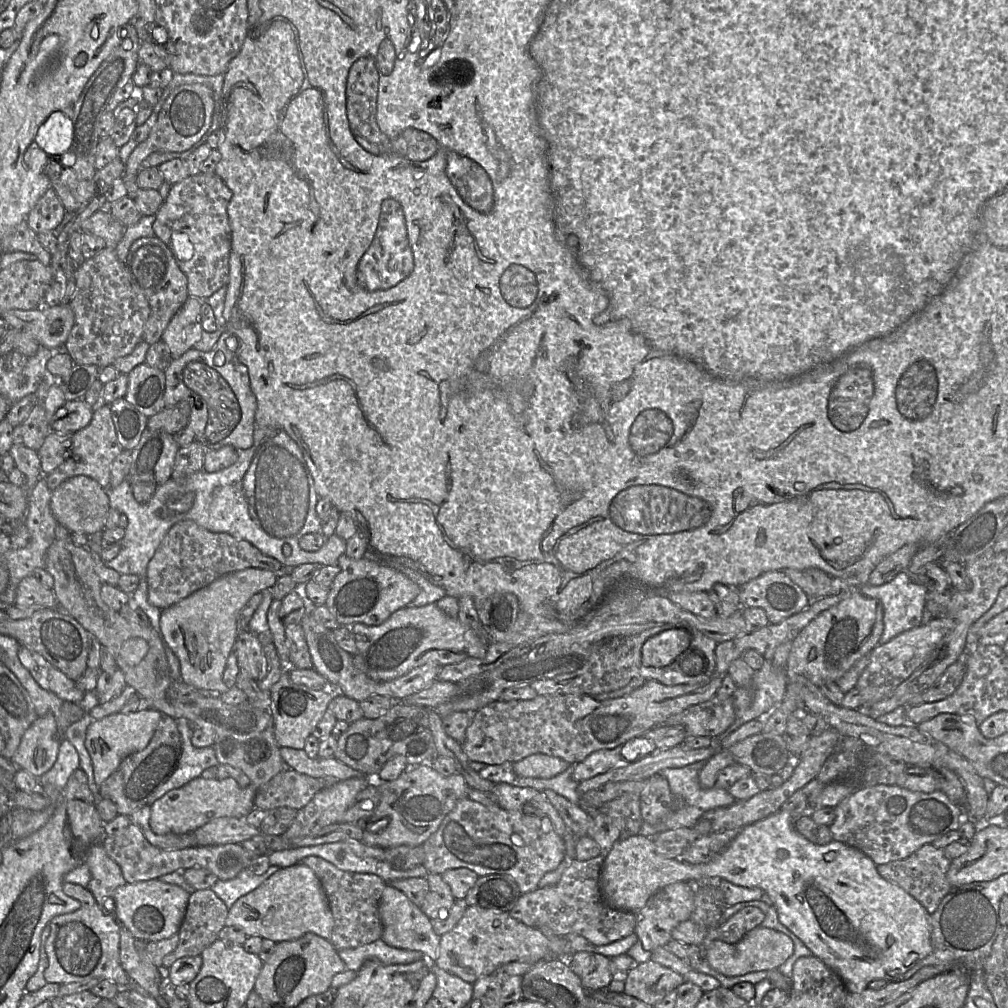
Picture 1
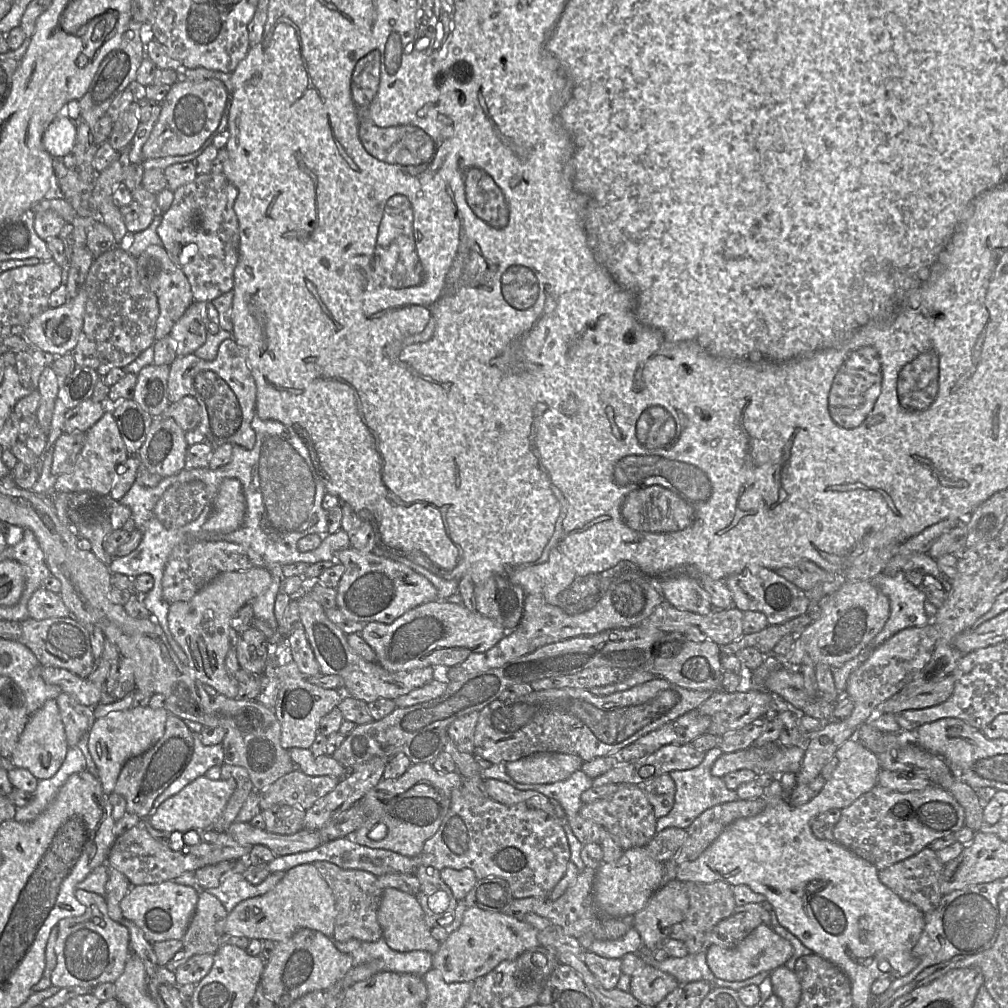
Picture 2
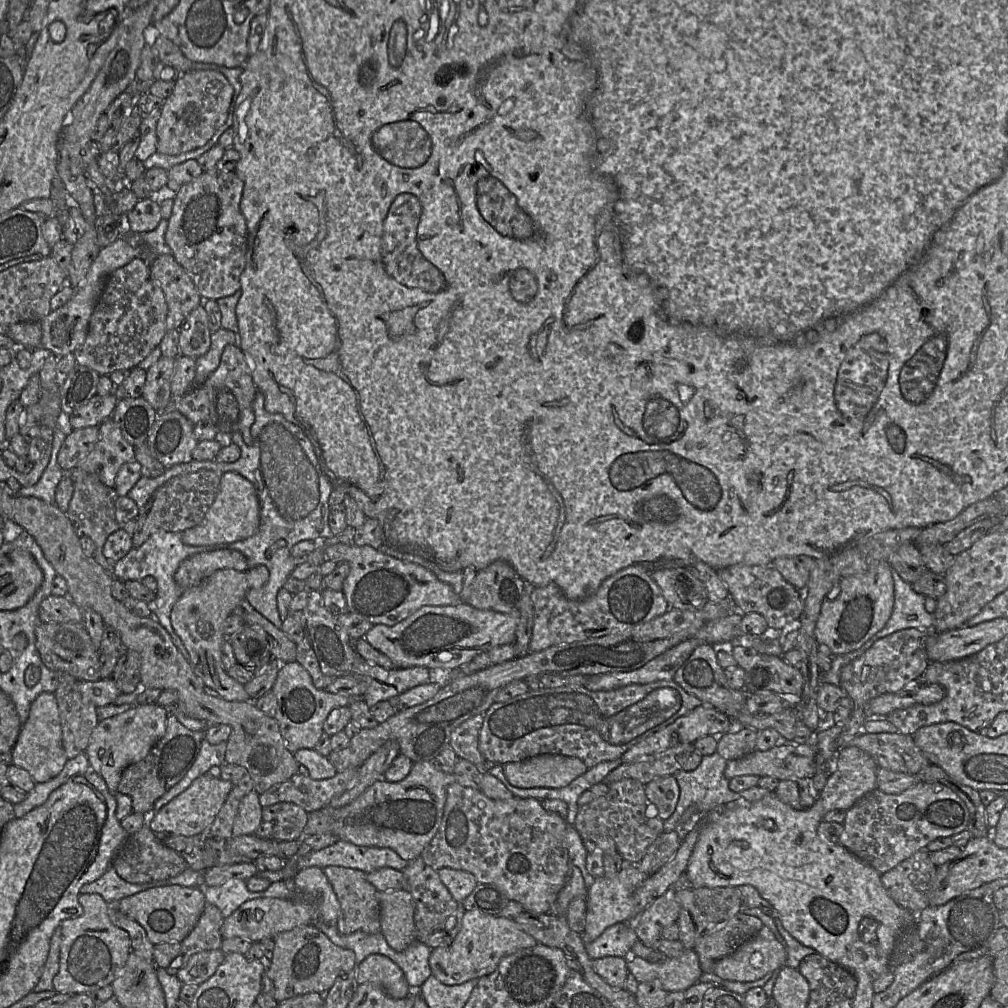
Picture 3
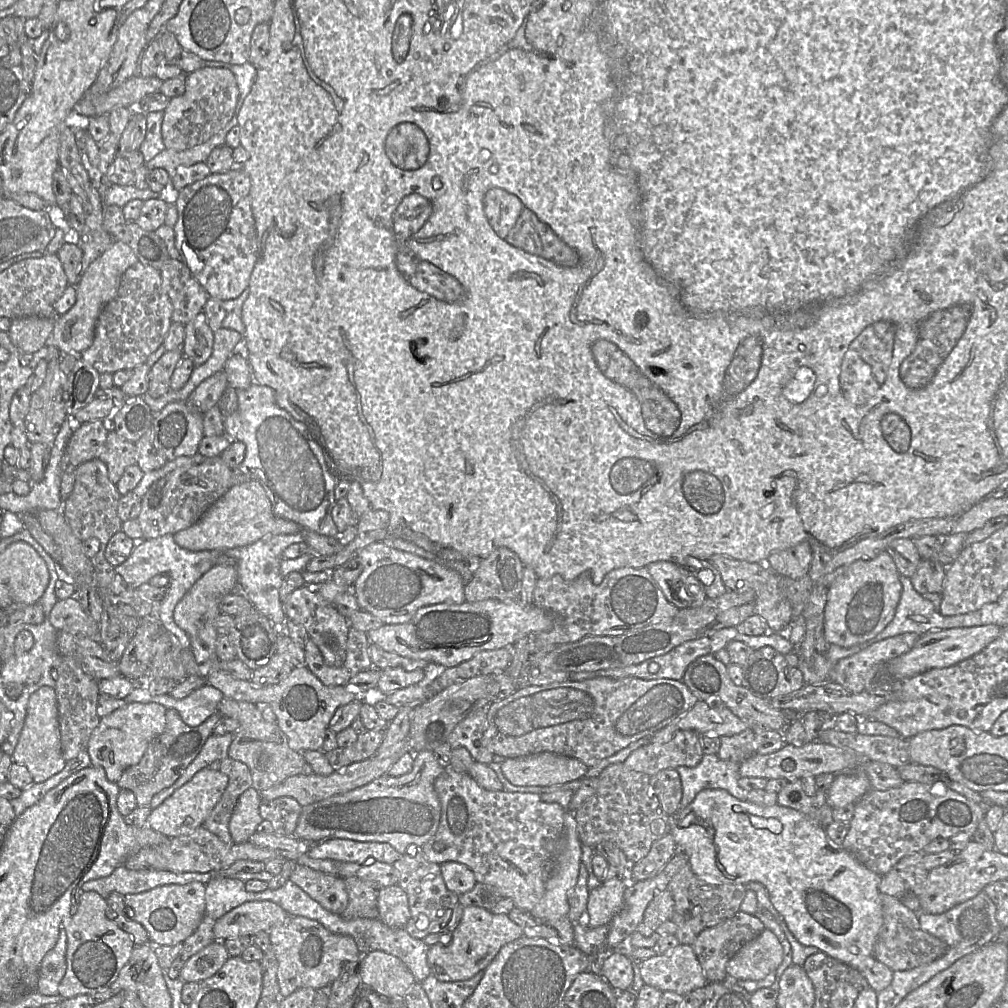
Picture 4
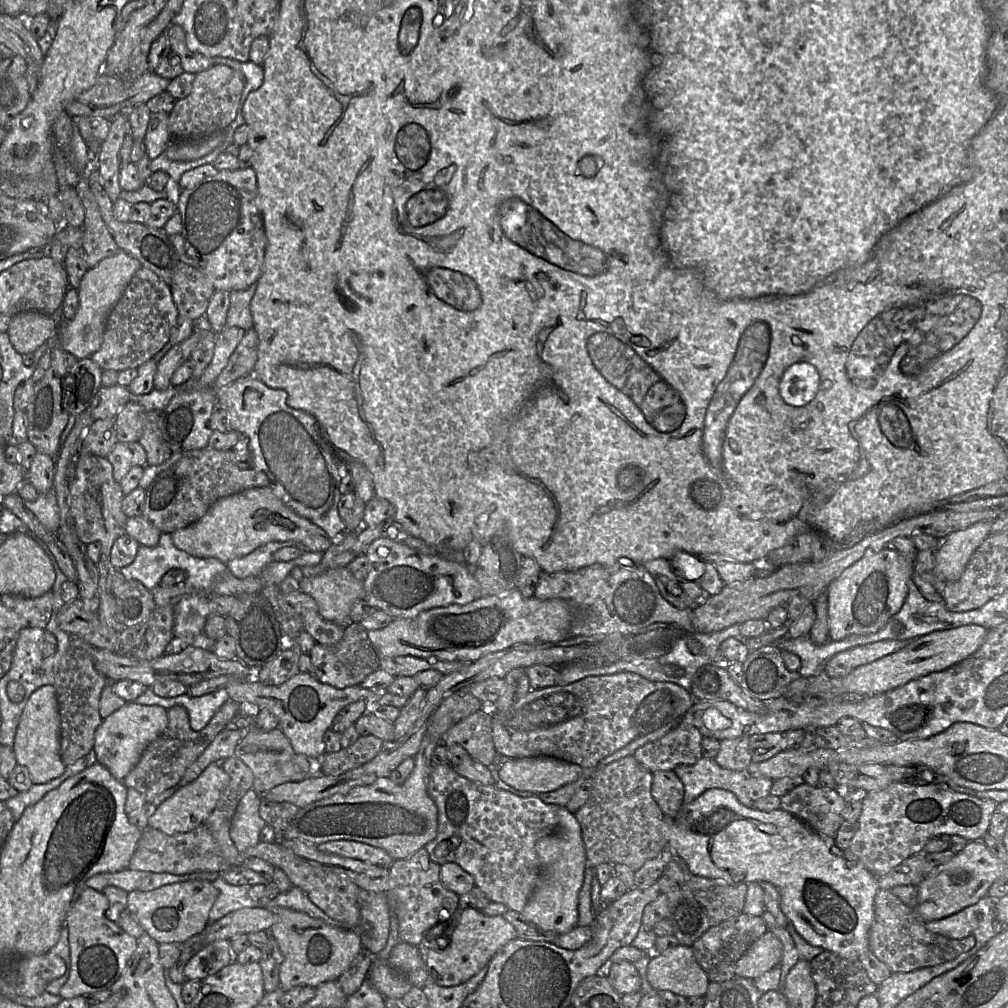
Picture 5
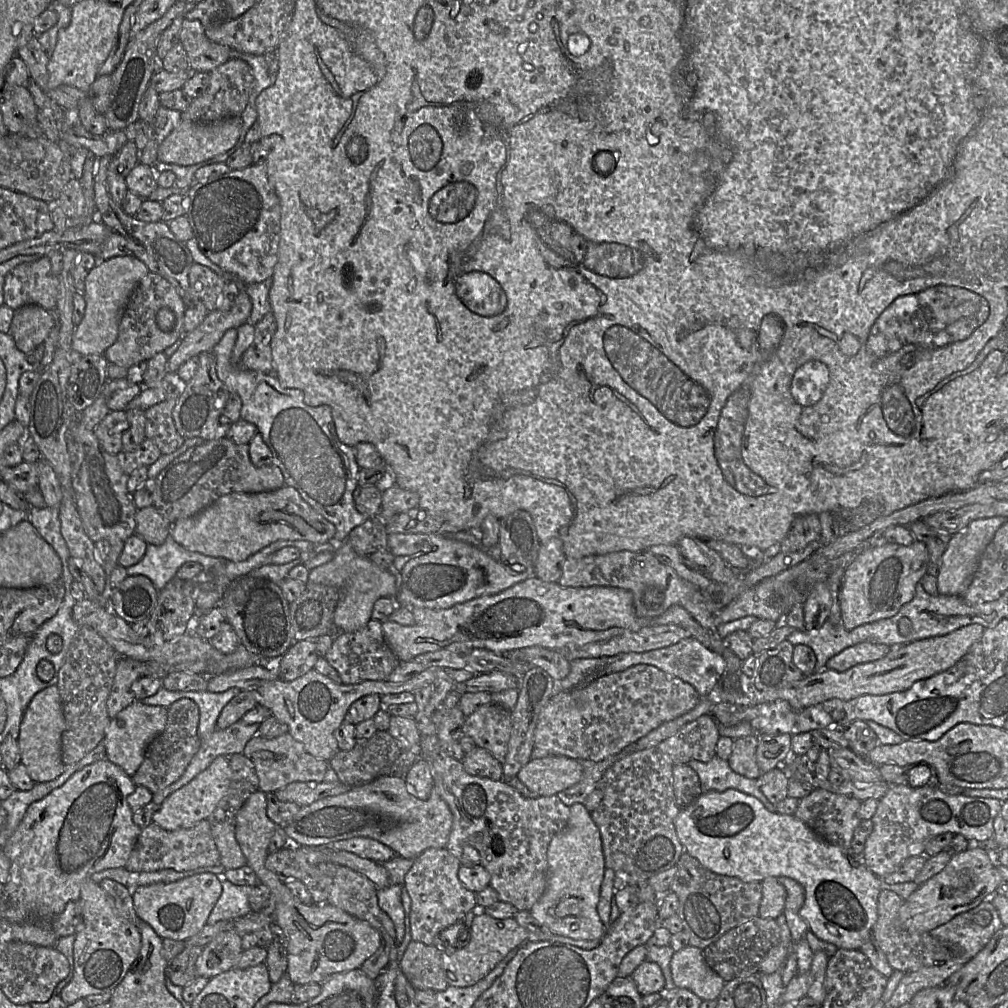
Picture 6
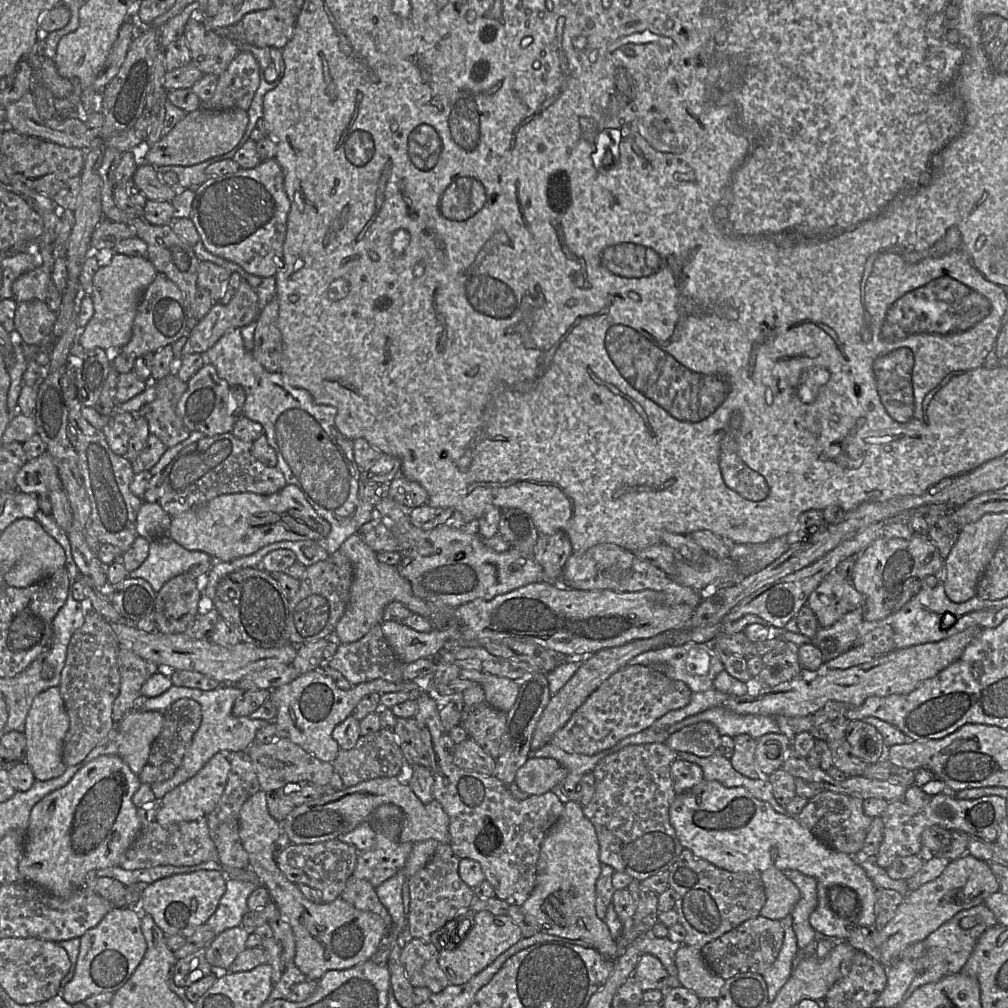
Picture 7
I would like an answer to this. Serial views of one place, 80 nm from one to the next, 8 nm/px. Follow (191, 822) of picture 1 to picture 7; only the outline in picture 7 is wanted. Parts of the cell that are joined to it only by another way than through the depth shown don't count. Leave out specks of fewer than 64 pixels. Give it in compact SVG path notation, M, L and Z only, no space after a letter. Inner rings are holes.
M222 752L216 753L193 777L169 791L160 801L155 821L160 825L194 821L207 817L220 801L230 772L230 762Z

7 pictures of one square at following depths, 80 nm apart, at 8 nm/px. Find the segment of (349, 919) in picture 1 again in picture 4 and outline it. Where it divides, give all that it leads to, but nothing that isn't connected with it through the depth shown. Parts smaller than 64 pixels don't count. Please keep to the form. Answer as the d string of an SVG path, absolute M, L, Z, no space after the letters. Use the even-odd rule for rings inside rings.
M348 877L343 880L348 893L348 905L341 917L379 919L379 890L357 877Z

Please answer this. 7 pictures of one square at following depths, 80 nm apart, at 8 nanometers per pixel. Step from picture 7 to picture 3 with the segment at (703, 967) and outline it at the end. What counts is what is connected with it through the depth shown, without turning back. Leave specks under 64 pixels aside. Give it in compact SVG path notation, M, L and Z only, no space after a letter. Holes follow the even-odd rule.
M694 949L655 963L636 956L627 962L627 968L639 983L659 982L667 992L685 991L699 982L703 973Z

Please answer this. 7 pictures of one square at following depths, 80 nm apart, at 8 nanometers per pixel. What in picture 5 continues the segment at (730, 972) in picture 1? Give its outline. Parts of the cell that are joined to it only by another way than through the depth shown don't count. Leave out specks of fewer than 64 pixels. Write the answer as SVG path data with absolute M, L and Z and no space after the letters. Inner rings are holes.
M768 930L739 958L736 962L735 974L749 979L758 978L779 966L782 956L782 942Z

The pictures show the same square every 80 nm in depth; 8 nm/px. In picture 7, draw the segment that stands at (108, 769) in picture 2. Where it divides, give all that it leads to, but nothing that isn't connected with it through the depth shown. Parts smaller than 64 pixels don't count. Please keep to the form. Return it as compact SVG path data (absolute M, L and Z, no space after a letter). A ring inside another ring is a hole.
M133 709L116 724L117 755L139 775L147 763L154 740L161 733L163 713Z

